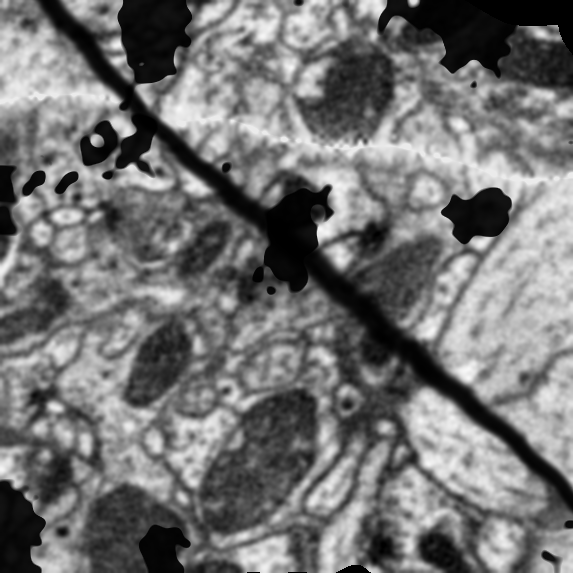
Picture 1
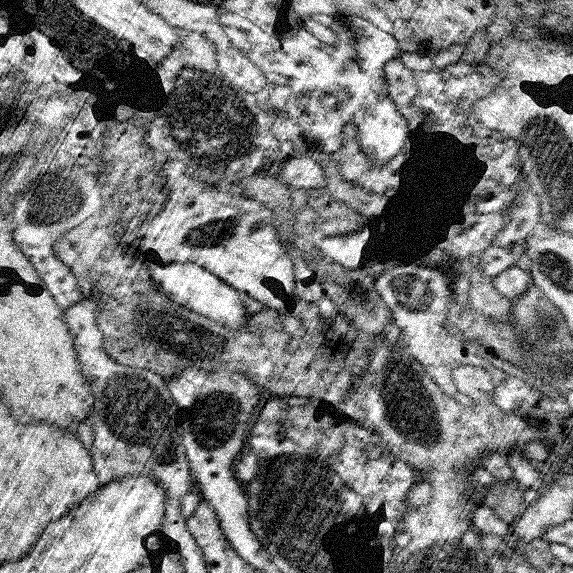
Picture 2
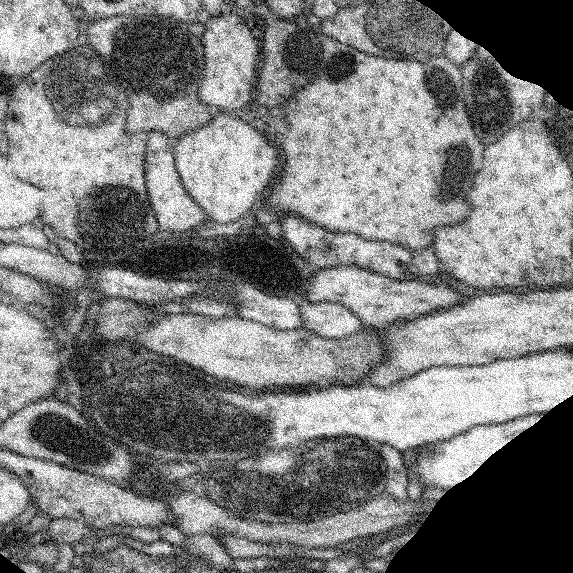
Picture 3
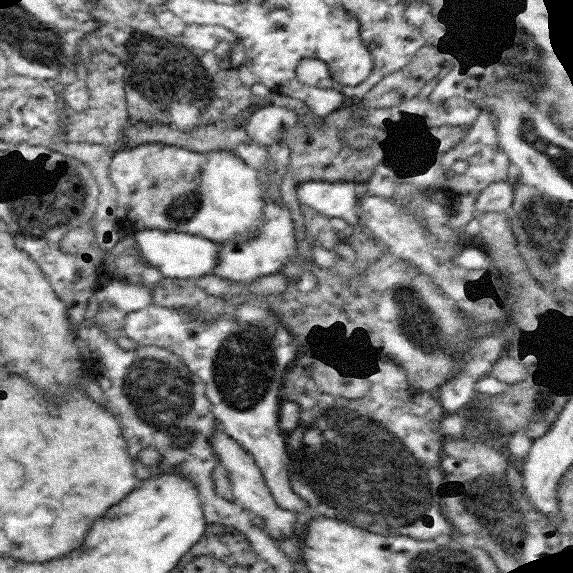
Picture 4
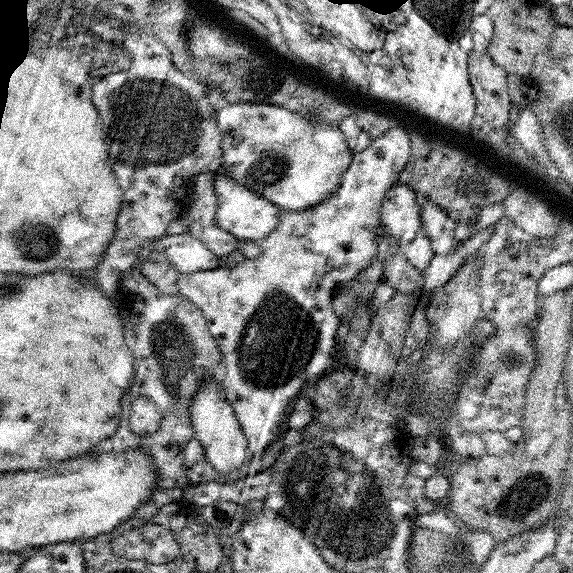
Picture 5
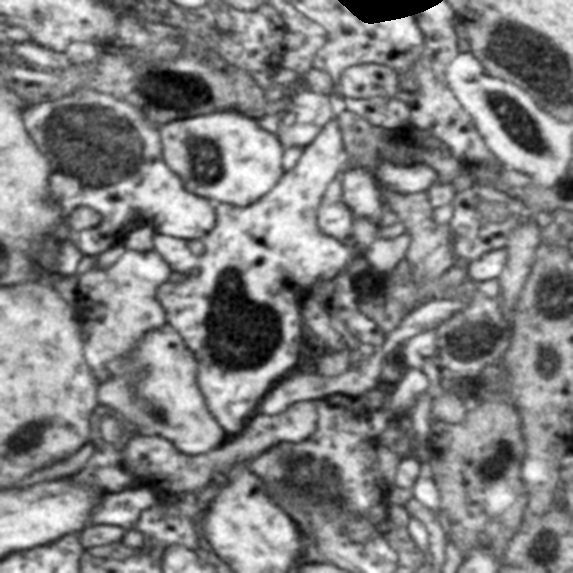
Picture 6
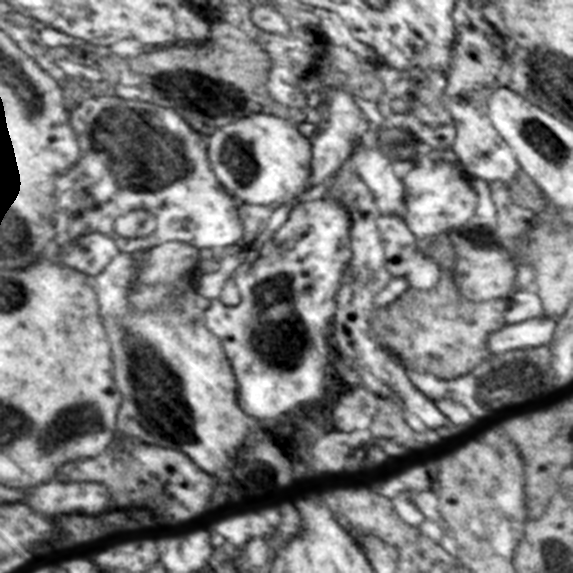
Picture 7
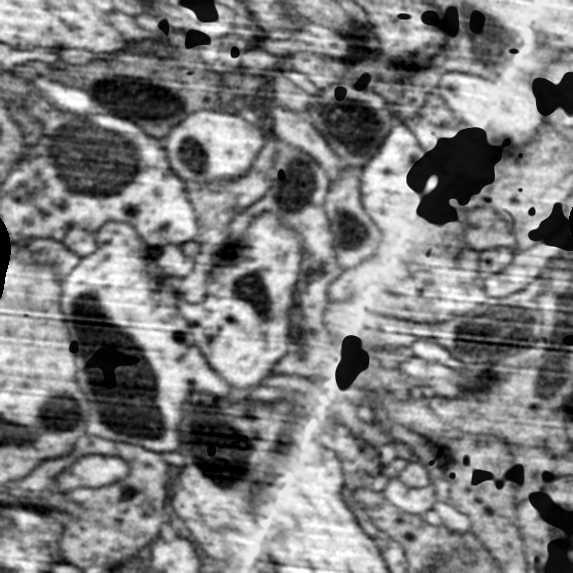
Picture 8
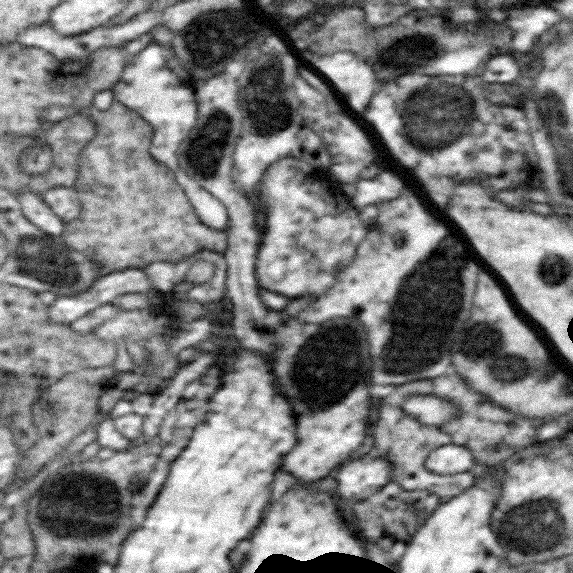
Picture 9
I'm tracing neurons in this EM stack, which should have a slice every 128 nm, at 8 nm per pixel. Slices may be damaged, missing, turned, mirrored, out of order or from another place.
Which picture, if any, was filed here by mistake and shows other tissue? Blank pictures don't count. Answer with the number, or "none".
3

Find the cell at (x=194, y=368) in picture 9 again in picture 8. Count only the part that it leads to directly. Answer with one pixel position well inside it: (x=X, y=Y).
(x=415, y=501)

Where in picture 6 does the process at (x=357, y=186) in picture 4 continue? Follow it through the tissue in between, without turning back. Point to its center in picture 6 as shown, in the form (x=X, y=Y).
(x=335, y=218)

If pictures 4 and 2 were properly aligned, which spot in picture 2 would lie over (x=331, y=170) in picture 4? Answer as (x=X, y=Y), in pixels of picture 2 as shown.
(x=347, y=228)

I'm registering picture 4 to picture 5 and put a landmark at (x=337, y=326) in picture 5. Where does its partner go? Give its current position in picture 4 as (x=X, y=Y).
(x=301, y=314)

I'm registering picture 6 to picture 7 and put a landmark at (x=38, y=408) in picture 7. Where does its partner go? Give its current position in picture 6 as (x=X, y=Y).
(x=15, y=407)

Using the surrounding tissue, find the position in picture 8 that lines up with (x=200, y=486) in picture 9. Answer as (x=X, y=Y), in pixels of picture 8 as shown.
(x=339, y=541)

